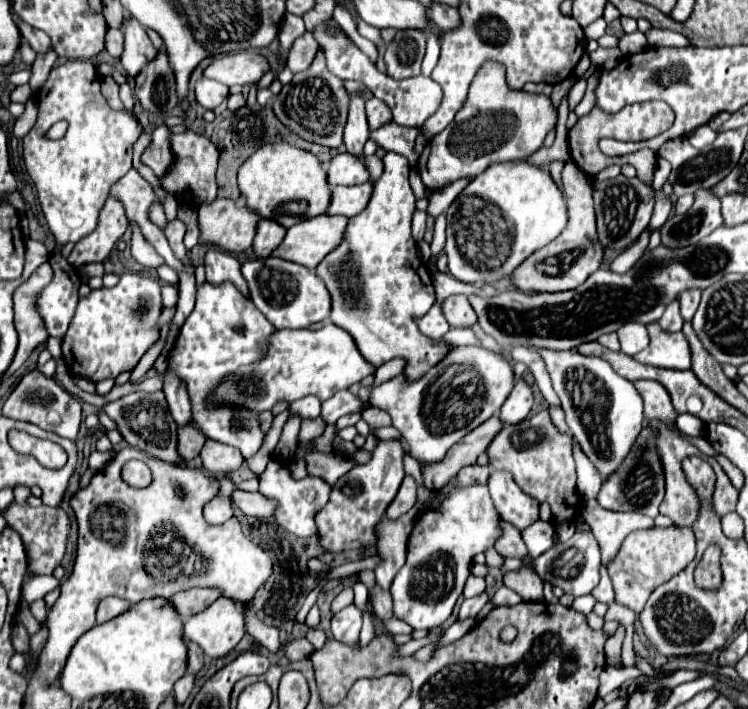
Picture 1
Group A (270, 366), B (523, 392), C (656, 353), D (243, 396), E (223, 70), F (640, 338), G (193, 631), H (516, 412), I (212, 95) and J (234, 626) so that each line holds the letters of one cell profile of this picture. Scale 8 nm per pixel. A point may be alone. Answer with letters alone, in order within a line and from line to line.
A D
B H
C
E
F
G J
I

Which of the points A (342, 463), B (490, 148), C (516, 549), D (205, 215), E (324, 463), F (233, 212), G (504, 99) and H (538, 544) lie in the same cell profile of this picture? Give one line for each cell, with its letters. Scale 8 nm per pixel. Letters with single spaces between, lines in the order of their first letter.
A E
B G
C
D F
H

